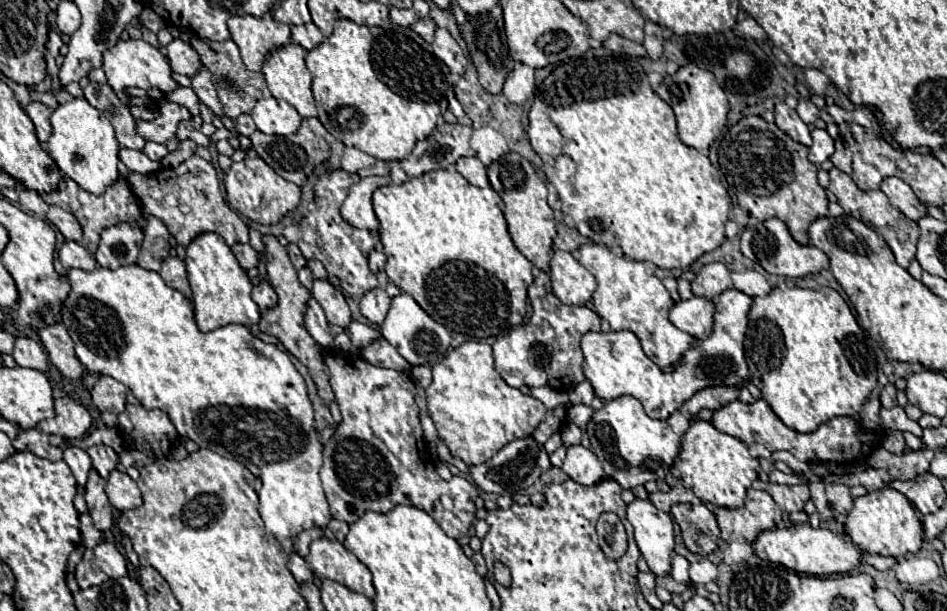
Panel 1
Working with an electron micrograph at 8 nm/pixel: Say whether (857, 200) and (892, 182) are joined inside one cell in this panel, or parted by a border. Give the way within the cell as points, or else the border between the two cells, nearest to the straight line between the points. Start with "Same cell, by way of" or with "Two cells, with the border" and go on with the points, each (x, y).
Two cells, with the border (880, 190), (887, 195), (895, 209), (898, 209), (911, 221), (918, 222)

